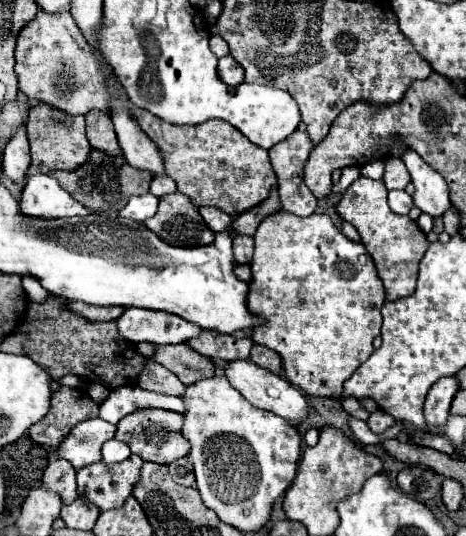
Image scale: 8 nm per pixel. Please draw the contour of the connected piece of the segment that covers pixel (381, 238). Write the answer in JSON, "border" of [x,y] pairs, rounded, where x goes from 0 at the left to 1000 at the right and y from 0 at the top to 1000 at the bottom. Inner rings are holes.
{"border":[[[770,330],[766,338],[758,338],[723,379],[723,397],[736,412],[749,412],[770,431],[775,450],[800,479],[809,509],[826,532],[830,558],[882,550],[895,532],[895,498],[908,472],[916,468],[921,450],[912,446],[912,435],[899,427],[899,420],[878,409],[878,401],[852,401],[835,390],[830,353],[822,338],[788,330]]]}

